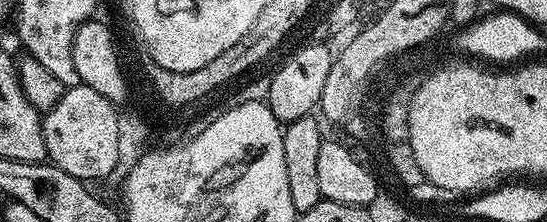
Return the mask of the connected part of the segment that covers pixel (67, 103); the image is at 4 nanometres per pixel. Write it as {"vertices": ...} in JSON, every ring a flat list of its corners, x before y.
{"vertices":[[83,85,67,88,54,109,47,111,42,119,48,159,75,179,91,181,109,178,118,165,118,119,117,108,106,97,102,97,102,93,94,93,94,89]]}

